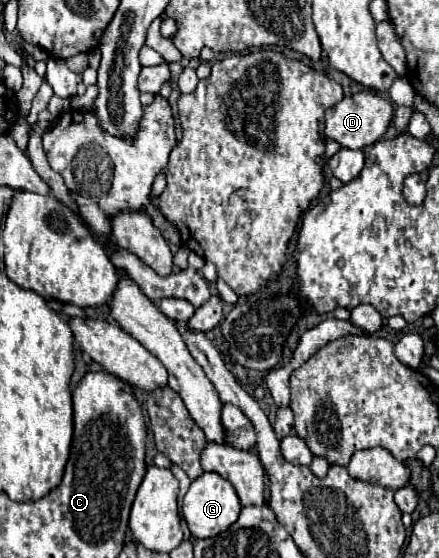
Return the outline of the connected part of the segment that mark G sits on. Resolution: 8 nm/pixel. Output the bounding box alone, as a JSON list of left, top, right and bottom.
[183,473,241,539]

